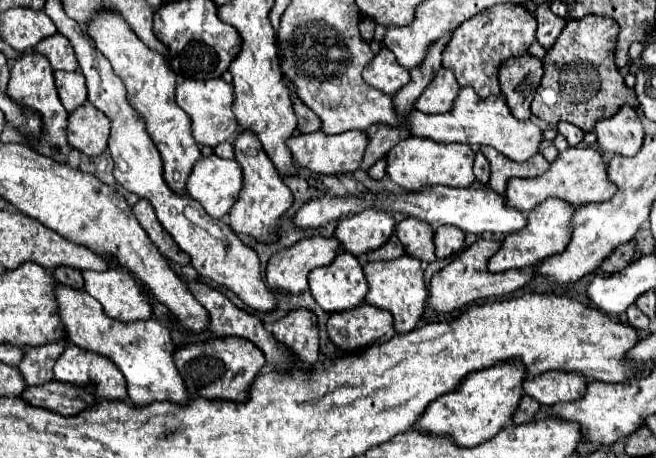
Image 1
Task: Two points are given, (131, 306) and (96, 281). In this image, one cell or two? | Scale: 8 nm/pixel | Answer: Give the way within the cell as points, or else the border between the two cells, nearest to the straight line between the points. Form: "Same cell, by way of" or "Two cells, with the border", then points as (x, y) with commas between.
Same cell, by way of (123, 297), (114, 282)

